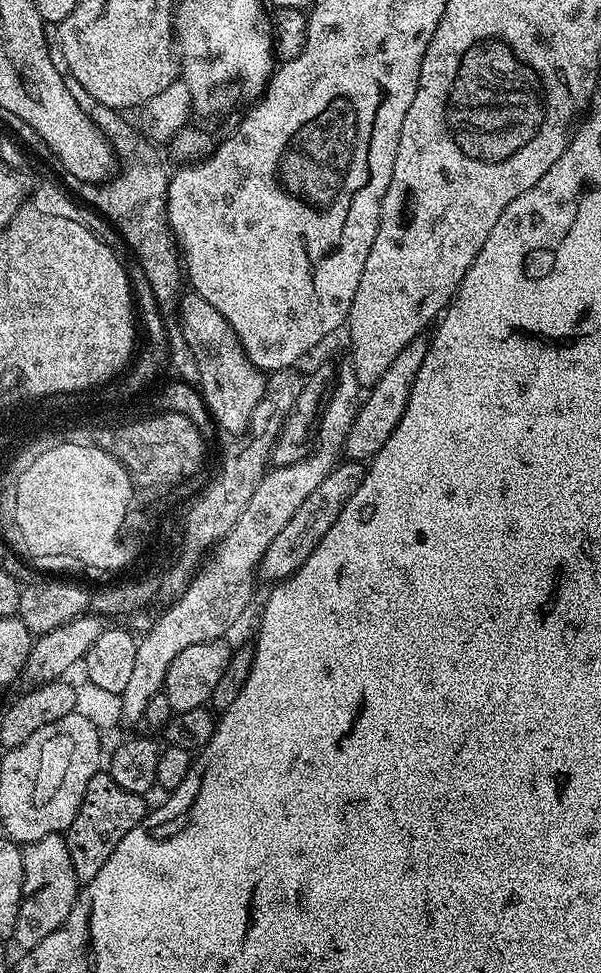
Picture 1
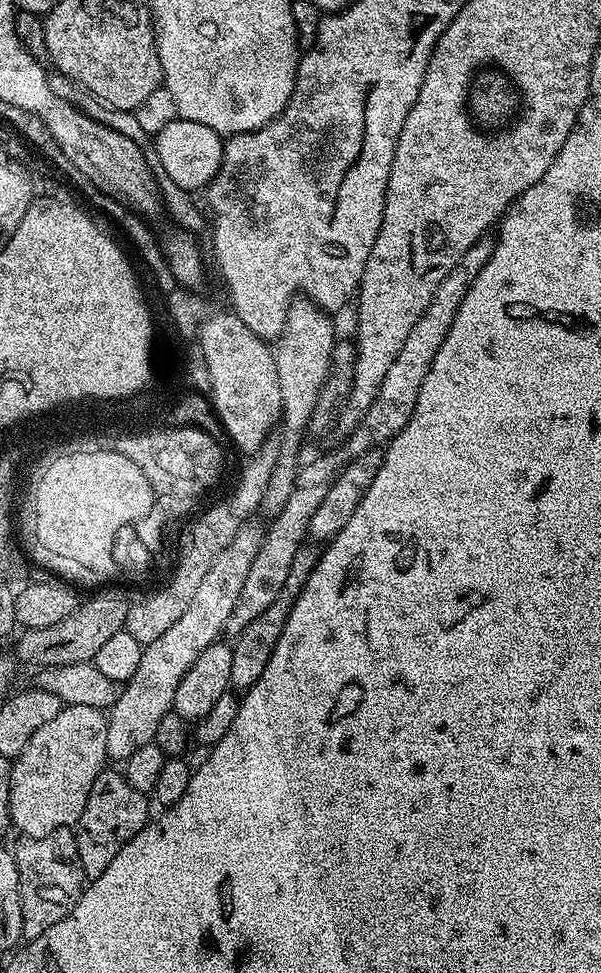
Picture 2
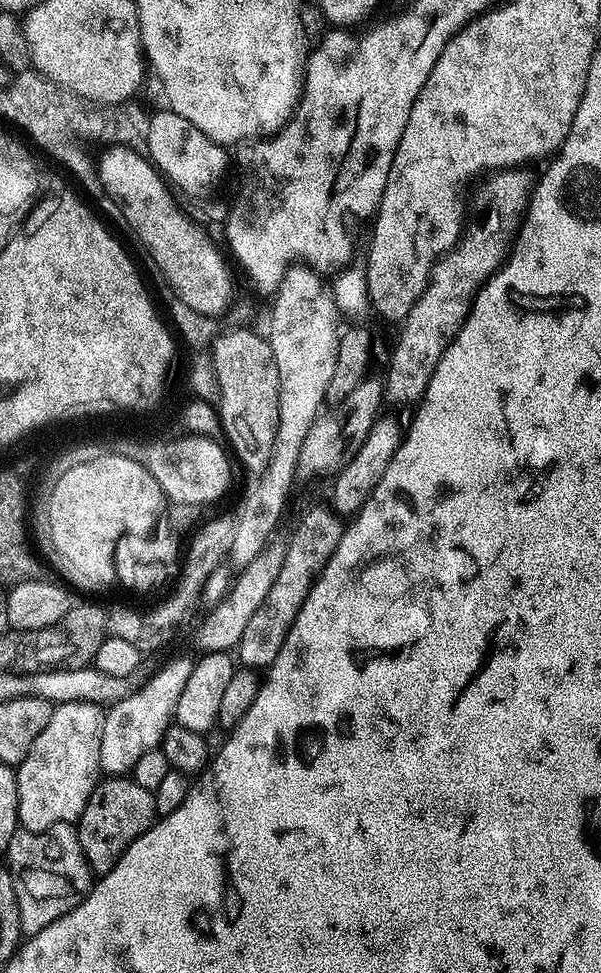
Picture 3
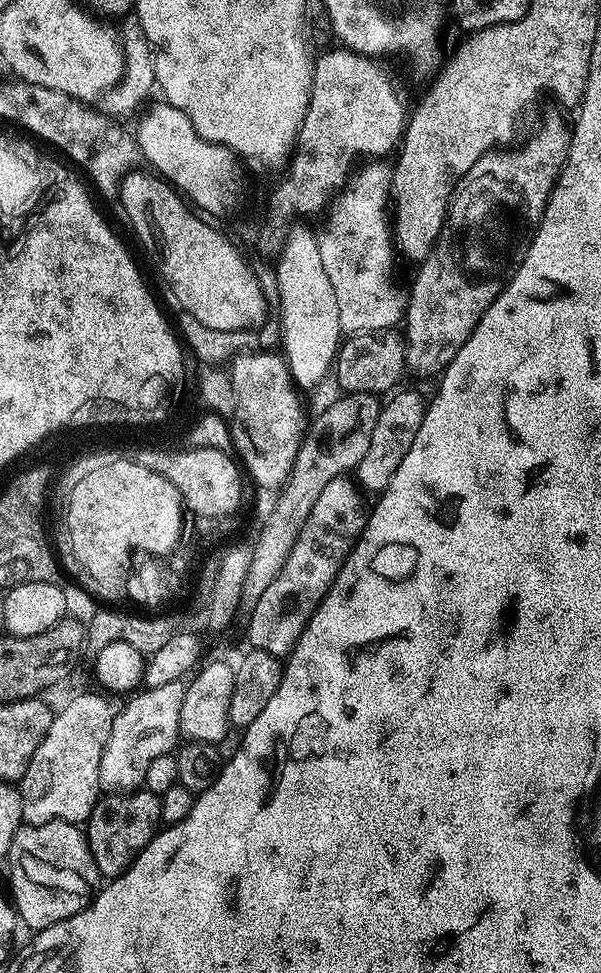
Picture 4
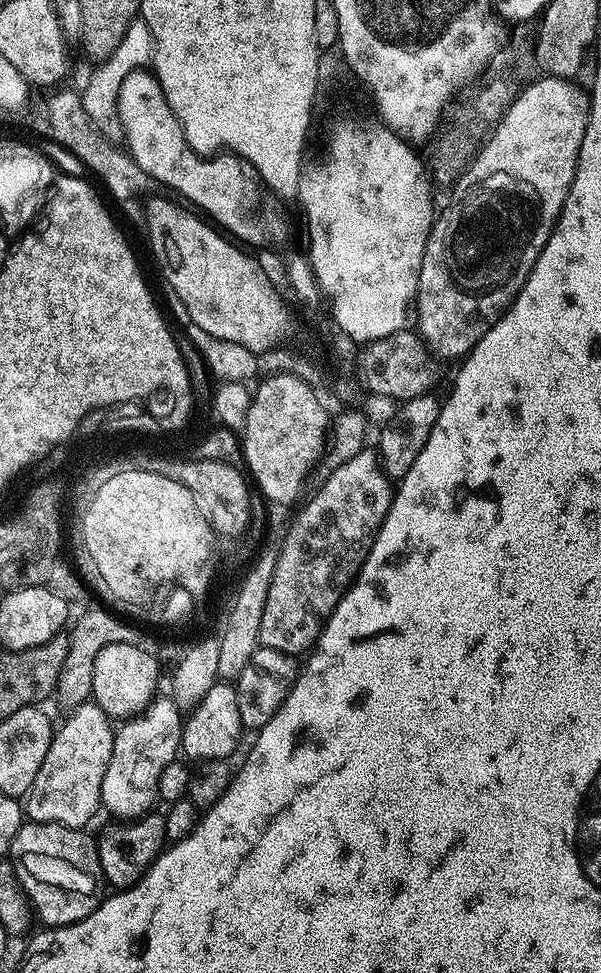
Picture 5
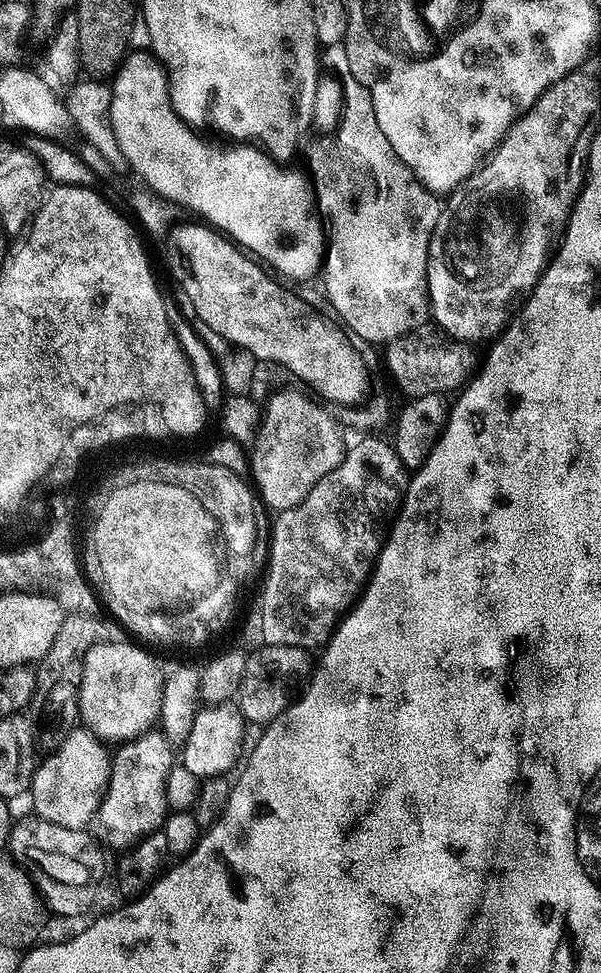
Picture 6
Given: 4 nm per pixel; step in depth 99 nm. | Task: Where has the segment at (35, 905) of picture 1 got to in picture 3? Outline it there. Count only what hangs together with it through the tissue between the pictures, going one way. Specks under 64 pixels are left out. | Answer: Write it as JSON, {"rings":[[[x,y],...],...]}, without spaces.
{"rings":[[[55,824],[41,832],[17,830],[10,838],[6,853],[6,864],[10,868],[17,864],[22,869],[28,888],[47,893],[58,890],[92,887],[94,873],[82,854],[82,846],[76,839],[76,829],[72,824]]]}

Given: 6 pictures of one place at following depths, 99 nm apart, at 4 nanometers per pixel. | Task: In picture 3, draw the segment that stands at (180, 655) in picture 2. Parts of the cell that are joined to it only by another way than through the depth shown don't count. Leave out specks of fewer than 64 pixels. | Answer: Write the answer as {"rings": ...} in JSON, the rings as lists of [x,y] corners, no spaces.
{"rings":[[[186,656],[170,661],[153,673],[142,690],[130,694],[130,698],[105,711],[100,751],[100,767],[105,773],[131,773],[132,767],[138,758],[142,758],[142,754],[146,754],[146,750],[160,746],[166,730],[174,723],[178,698],[182,698],[182,690],[186,690],[193,663],[193,659]]]}

